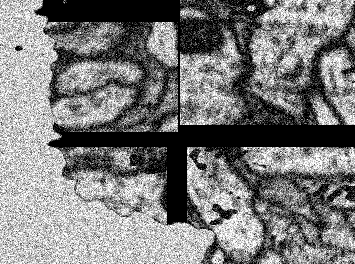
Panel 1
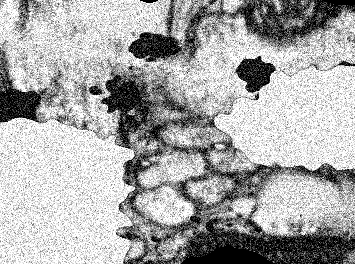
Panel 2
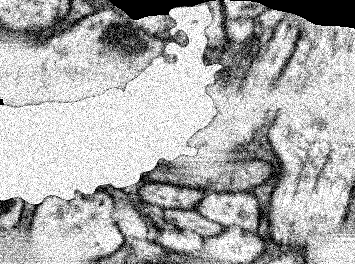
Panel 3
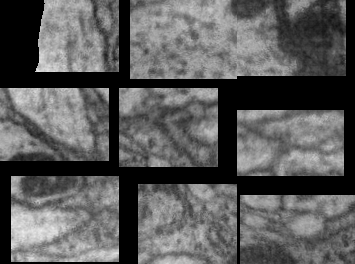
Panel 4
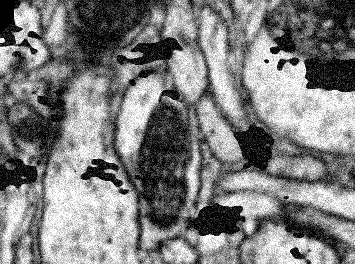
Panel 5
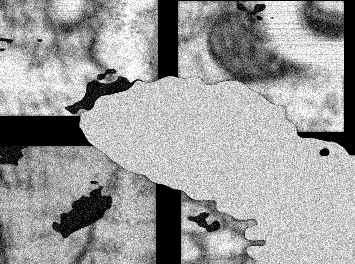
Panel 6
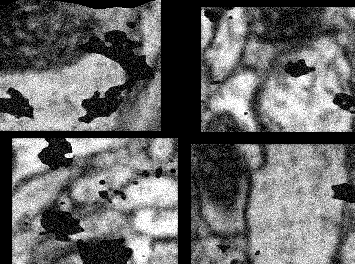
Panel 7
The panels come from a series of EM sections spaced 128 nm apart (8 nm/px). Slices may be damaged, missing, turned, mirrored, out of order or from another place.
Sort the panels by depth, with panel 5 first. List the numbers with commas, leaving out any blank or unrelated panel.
5, 7, 6, 2, 3, 1, 4

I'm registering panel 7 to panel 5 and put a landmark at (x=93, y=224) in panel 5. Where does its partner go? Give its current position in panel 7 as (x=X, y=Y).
(x=291, y=240)

